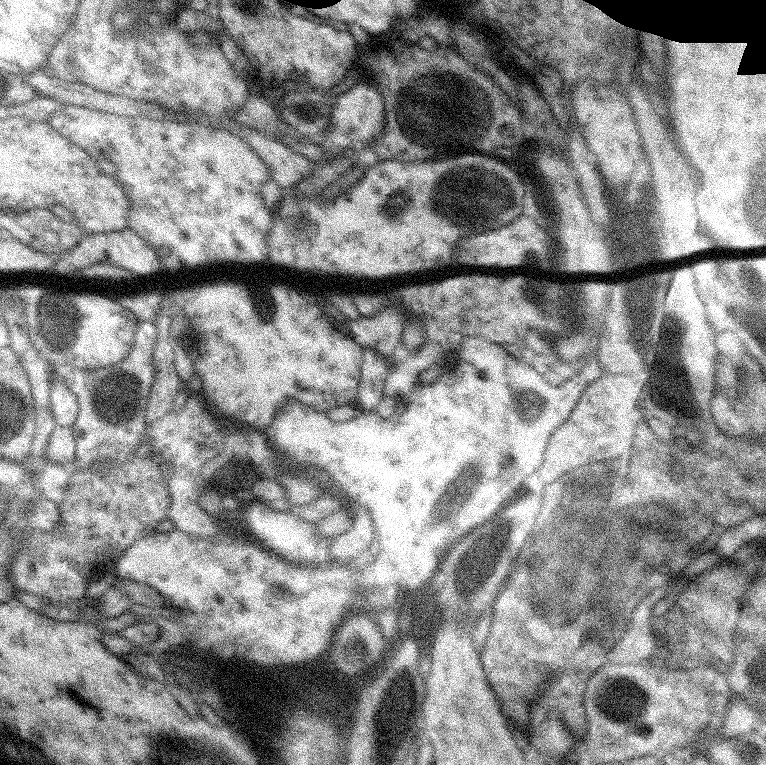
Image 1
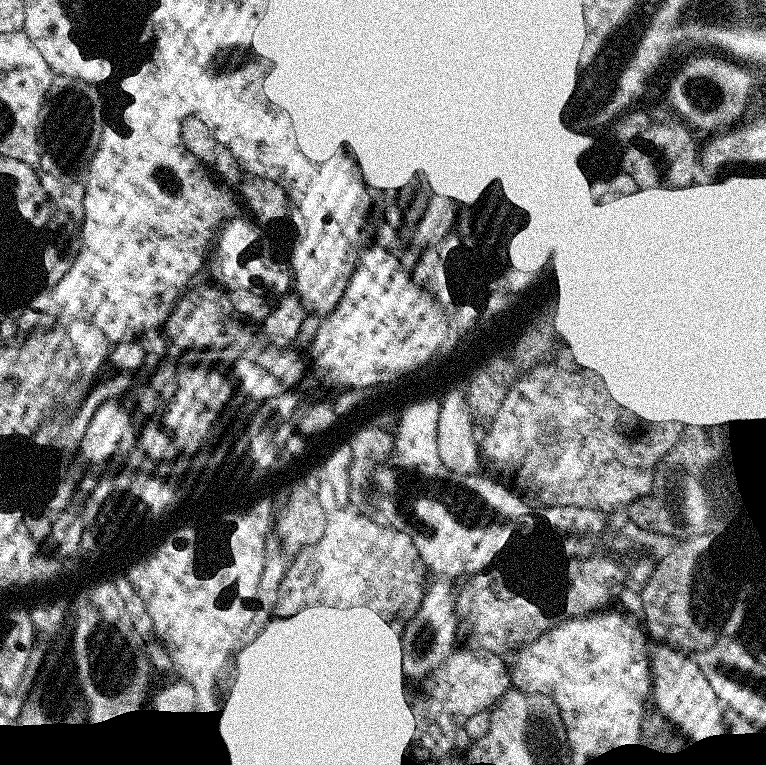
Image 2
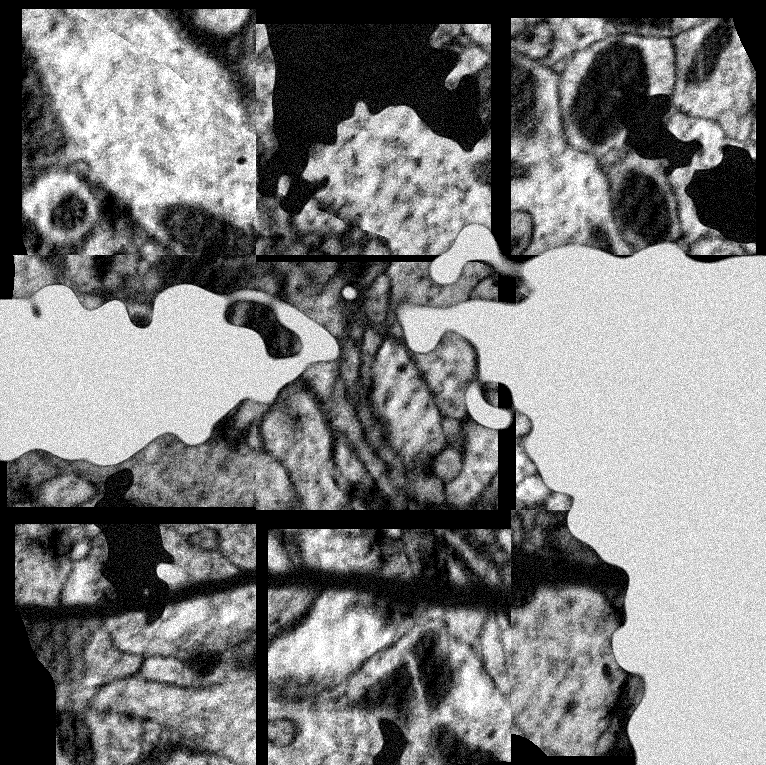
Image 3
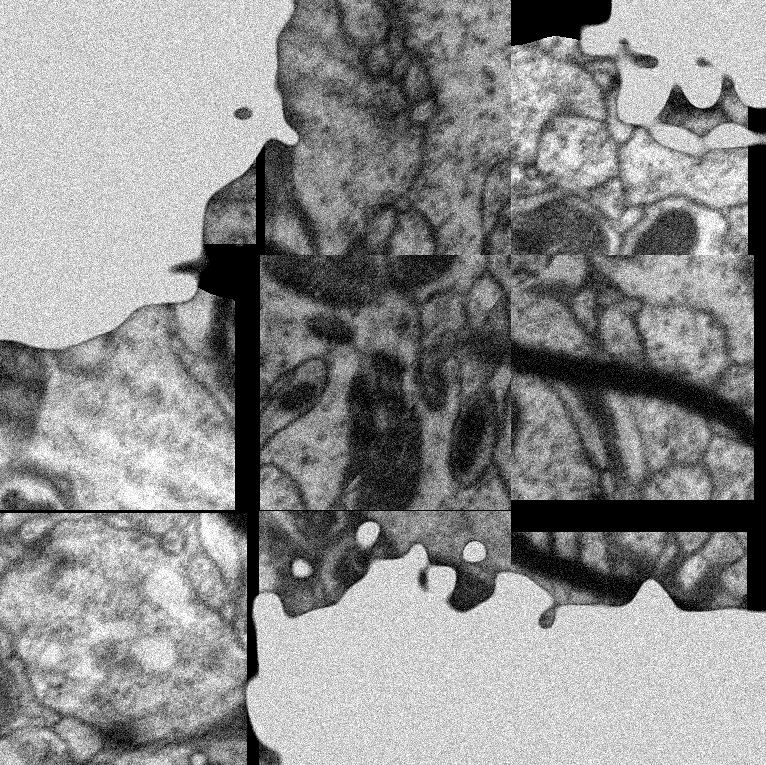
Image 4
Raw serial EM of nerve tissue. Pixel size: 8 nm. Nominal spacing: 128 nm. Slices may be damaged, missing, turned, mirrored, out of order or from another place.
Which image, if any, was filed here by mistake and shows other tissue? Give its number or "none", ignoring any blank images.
none

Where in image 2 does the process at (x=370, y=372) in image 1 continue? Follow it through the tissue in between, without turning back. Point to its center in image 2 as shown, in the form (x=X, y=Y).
(x=266, y=200)

